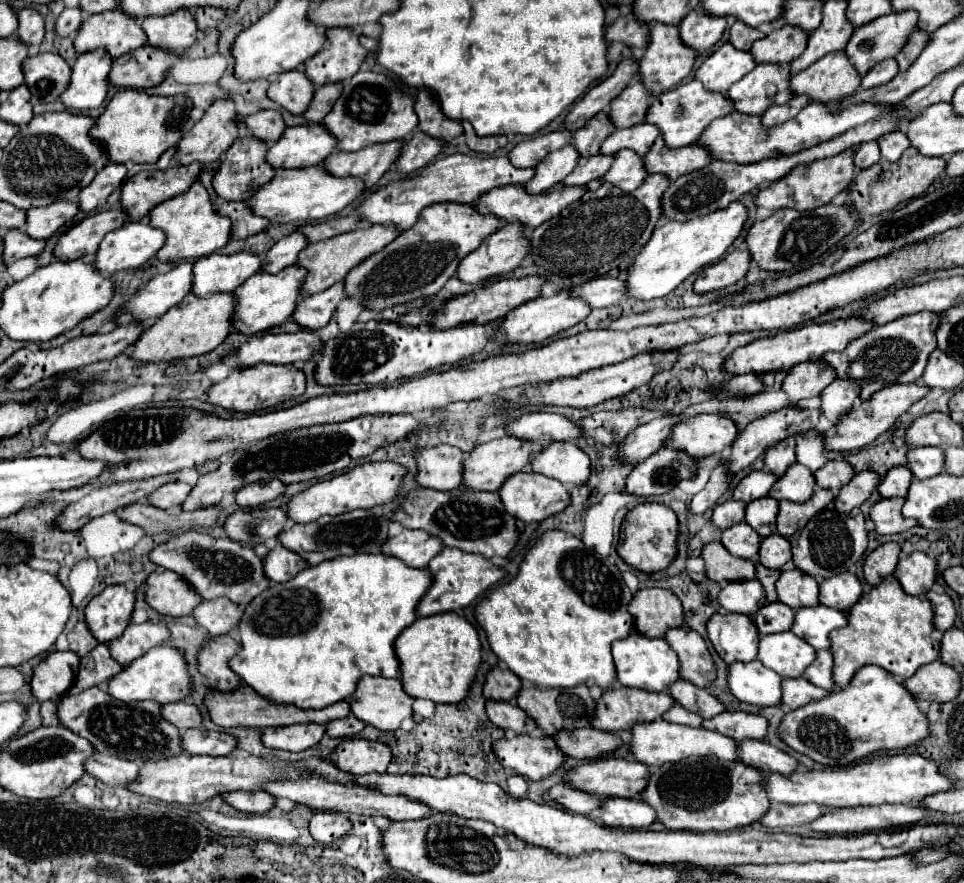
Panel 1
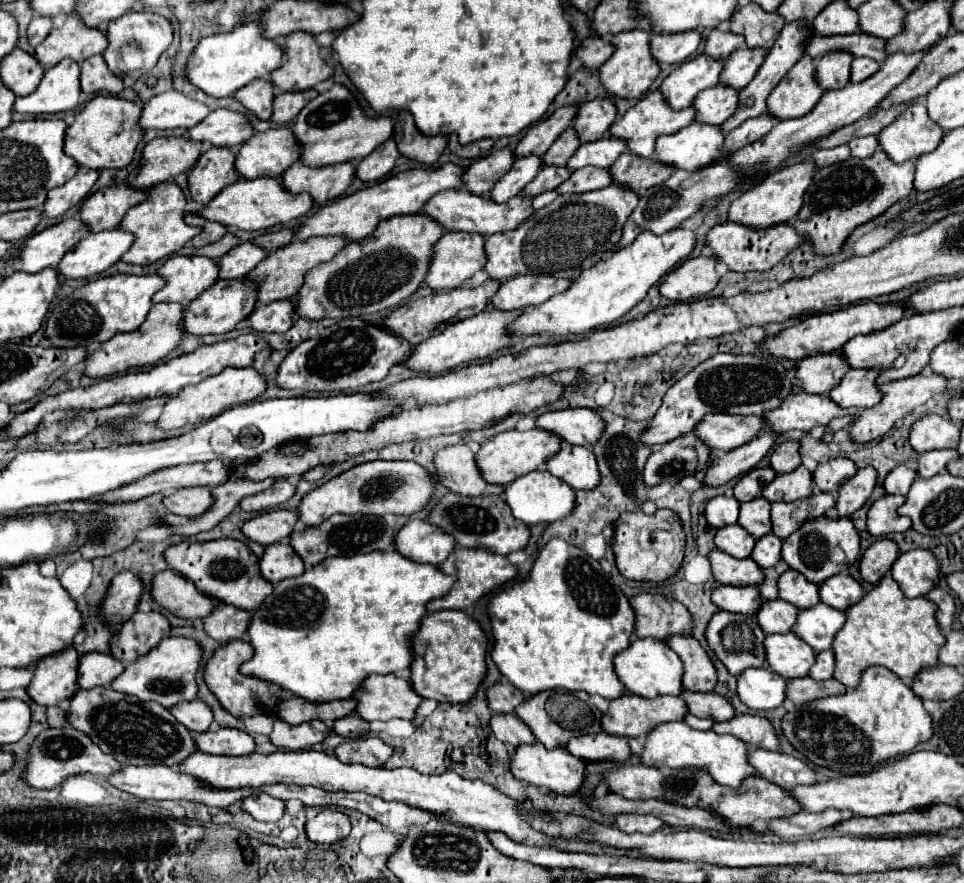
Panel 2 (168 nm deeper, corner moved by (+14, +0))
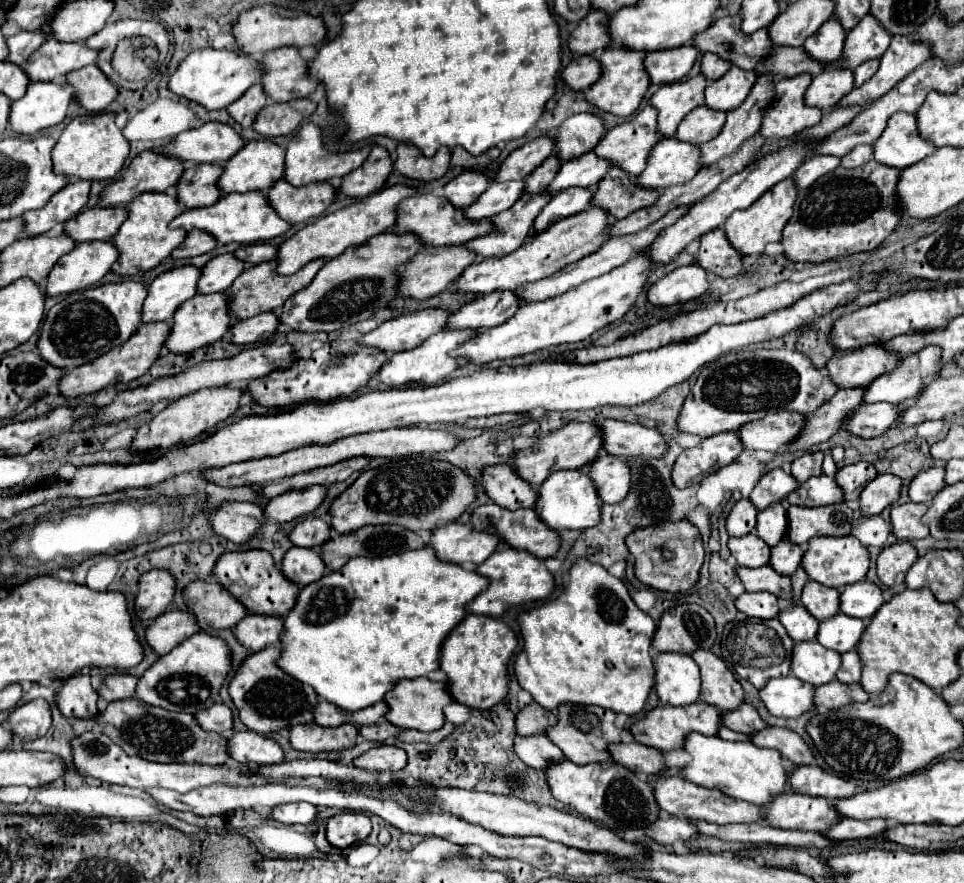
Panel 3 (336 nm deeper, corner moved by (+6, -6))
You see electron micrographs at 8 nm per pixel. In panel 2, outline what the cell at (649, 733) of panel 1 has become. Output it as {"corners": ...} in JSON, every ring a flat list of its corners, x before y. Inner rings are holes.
{"corners":[[666,722,656,726,648,738,642,752,642,762,654,768,694,768,706,770,718,784,738,788,742,780,752,776,756,770,748,762,748,744,736,736,720,736,714,730,700,732,690,728,686,722]]}

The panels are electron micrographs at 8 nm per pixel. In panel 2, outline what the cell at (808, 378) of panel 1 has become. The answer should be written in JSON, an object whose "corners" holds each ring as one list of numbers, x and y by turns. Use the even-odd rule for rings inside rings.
{"corners":[[826,352,802,358,796,366,796,378,810,394,828,394,850,370,842,352]]}

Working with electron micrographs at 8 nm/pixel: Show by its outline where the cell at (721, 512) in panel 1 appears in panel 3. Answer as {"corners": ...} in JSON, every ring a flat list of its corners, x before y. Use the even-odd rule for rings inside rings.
{"corners":[[746,498,738,500,730,514,726,516,726,530,730,536,744,536,744,534,750,534,754,532,754,526,756,526,756,514,758,510,754,508,754,504]]}

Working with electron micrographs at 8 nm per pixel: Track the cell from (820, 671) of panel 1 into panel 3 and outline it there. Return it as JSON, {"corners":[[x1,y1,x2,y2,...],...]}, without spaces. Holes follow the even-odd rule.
{"corners":[[846,652,842,654,842,666,836,674,836,680,844,682,844,684,854,684,860,680,860,660,858,660,858,654,856,652]]}

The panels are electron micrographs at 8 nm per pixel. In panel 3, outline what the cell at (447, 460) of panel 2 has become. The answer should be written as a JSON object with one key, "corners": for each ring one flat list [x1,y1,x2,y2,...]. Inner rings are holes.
{"corners":[[510,464,484,466,480,484,488,498,502,508,518,510,536,504,536,490,530,488,530,484,524,484,524,480,518,480]]}

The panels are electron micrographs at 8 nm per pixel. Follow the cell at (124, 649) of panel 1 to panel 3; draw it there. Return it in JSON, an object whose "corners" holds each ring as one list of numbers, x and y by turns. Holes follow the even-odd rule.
{"corners":[[170,610,160,614,148,628,146,628,146,644,158,654,168,654,174,646,178,646,188,636,196,634,200,628,190,612]]}

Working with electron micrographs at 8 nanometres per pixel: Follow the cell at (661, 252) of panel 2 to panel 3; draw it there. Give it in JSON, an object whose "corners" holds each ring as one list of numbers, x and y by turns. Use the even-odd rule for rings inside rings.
{"corners":[[646,254,632,256,626,264,614,268,612,272,588,280,572,288,570,292,564,292,562,296,554,296,538,304,522,306,502,326,482,330,480,336,466,342,464,348,454,352,454,356,466,356,474,364,486,364,492,360,506,360,514,356,532,354,538,350,546,350,550,346,582,342,590,338,594,332,622,320,632,310,638,296,644,292,648,284,650,268,652,268,652,260]]}

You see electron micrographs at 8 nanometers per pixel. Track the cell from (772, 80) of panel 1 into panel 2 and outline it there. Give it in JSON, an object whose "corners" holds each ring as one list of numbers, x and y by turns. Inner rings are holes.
{"corners":[[712,86,708,90,702,90,698,98,694,98,692,106,696,108,694,122,718,126,726,118,734,114,738,108,738,90,726,88,726,86]]}

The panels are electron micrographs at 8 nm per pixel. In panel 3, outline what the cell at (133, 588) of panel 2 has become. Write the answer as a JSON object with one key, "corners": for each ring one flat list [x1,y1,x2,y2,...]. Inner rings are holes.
{"corners":[[150,570,140,576,138,580,138,594,136,594,136,612,144,612,148,620,166,612,166,606,172,602,174,596,174,578,162,570]]}

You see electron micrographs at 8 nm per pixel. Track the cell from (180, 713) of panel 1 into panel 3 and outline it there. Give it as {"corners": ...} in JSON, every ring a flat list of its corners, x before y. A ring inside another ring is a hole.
{"corners":[[212,704,210,708,194,714,194,718,206,732,218,732,224,736,232,734,232,710,224,704]]}

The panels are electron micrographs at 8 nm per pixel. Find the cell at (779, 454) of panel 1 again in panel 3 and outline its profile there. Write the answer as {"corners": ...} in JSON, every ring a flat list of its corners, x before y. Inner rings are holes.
{"corners":[[806,452,806,454,802,454,800,458,796,458,792,462,792,476,798,480,798,484,802,484,812,476,822,474,820,472,822,460,824,460,822,452]]}

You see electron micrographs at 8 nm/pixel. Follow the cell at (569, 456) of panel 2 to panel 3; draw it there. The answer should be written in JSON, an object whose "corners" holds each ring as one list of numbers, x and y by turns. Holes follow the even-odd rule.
{"corners":[[600,452,588,466,588,476,604,504,616,504,630,488,630,470,618,456]]}

